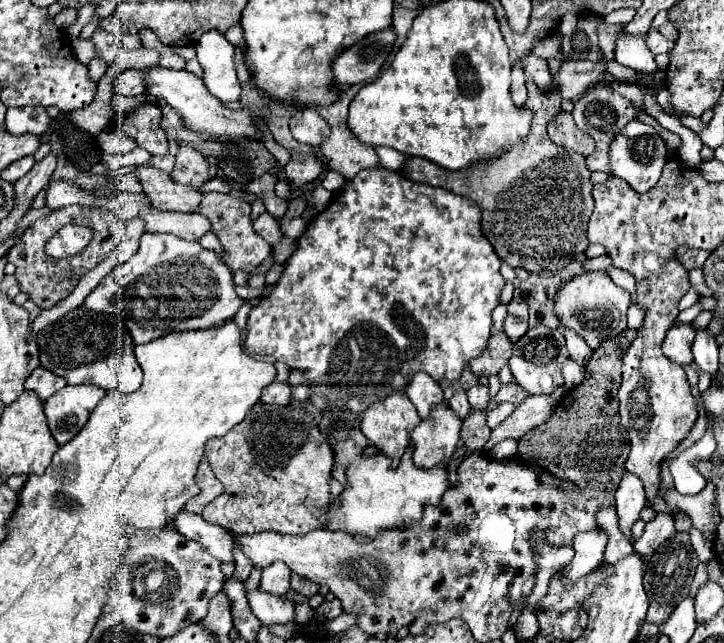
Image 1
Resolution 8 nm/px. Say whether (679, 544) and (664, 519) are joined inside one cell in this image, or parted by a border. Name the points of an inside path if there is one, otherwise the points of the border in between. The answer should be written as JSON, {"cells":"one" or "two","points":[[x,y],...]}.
{"cells":"two","points":[[646,560],[650,555],[658,551],[667,540],[670,540],[676,532]]}

